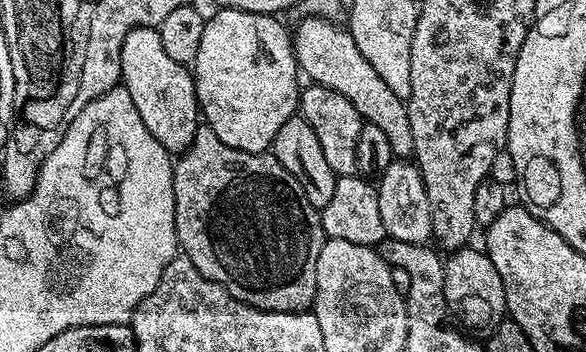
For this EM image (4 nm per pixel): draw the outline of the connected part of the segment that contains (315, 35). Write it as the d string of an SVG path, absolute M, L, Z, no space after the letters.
M306 18L293 27L295 62L298 63L300 72L306 78L308 75L311 83L349 97L364 123L377 125L377 129L381 129L385 137L389 137L392 156L403 161L410 160L415 154L415 145L406 102L397 97L397 93L393 93L393 89L389 89L389 85L381 81L380 75L373 70L373 65L369 65L369 61L361 57L361 49L357 49L357 41L353 41L346 26L330 19Z

